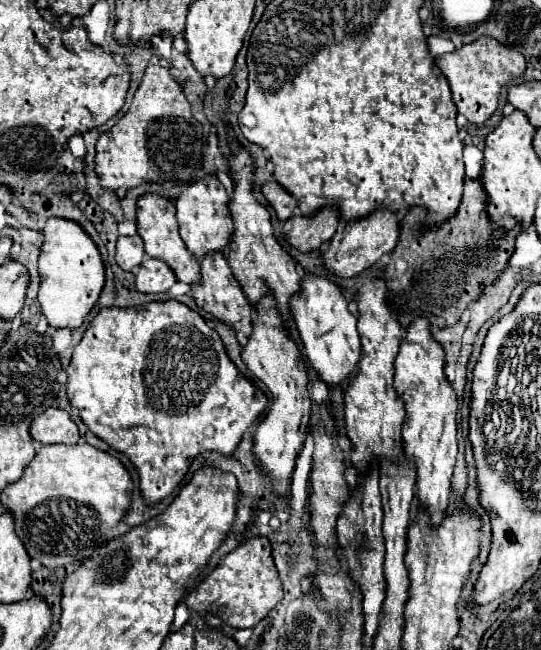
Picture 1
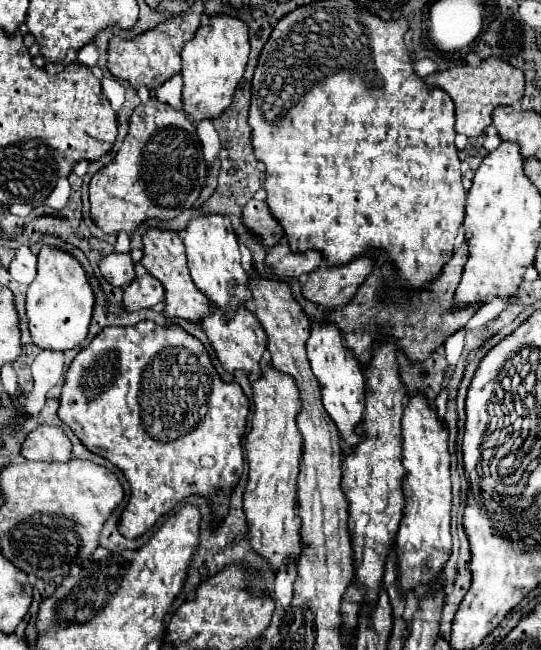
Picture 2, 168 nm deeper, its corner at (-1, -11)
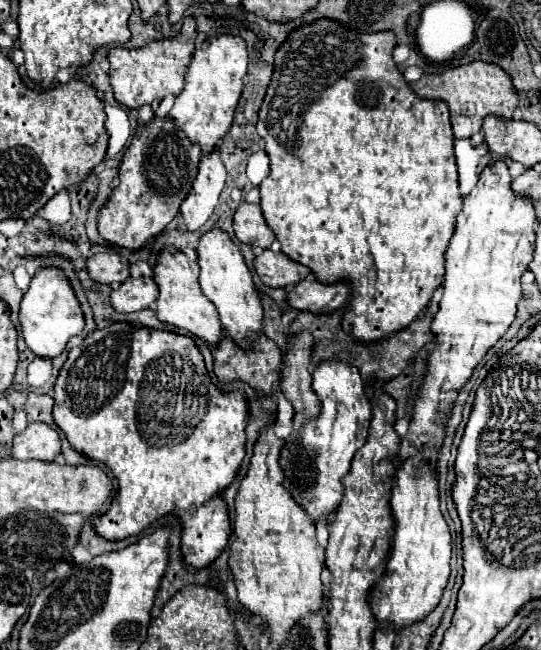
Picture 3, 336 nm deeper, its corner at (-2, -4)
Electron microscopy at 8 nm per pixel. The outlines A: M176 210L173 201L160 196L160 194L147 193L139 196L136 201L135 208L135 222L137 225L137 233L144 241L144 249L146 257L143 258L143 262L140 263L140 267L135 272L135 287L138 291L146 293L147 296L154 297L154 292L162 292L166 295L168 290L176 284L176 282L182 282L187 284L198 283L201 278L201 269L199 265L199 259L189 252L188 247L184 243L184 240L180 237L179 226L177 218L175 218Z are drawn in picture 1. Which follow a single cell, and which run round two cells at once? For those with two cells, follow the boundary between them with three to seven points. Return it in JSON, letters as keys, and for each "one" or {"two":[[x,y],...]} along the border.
{"A":{"two":[[146,256],[162,259],[179,280]]}}

